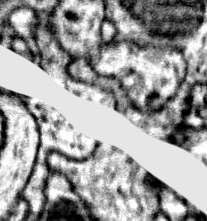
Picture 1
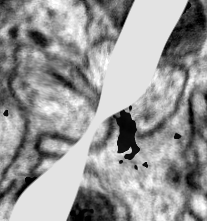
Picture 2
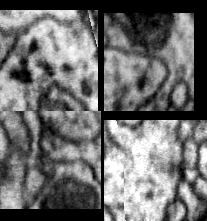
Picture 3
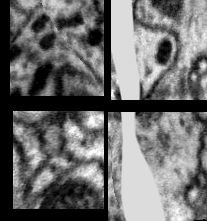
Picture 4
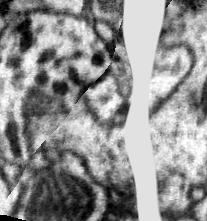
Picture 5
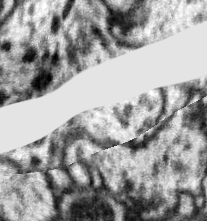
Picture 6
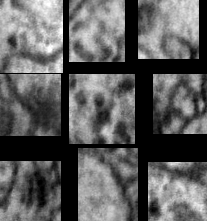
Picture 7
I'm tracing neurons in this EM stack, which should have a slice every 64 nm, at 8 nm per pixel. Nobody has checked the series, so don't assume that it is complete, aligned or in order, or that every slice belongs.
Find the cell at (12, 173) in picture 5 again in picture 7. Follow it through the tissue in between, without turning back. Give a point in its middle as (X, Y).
(127, 173)

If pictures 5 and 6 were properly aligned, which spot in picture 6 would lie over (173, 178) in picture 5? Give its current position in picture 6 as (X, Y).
(167, 196)

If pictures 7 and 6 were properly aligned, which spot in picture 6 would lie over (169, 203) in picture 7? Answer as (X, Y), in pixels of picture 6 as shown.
(69, 18)

